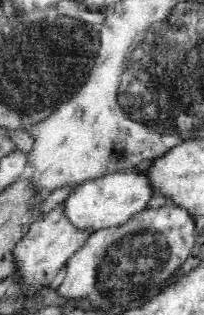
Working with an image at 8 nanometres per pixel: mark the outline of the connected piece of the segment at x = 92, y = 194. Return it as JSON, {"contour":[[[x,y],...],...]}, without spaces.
{"contour":[[[138,168],[115,171],[108,175],[87,179],[74,186],[72,193],[64,200],[66,216],[80,228],[92,227],[98,231],[102,228],[116,227],[144,211],[154,195],[156,195],[156,188],[146,171]]]}

